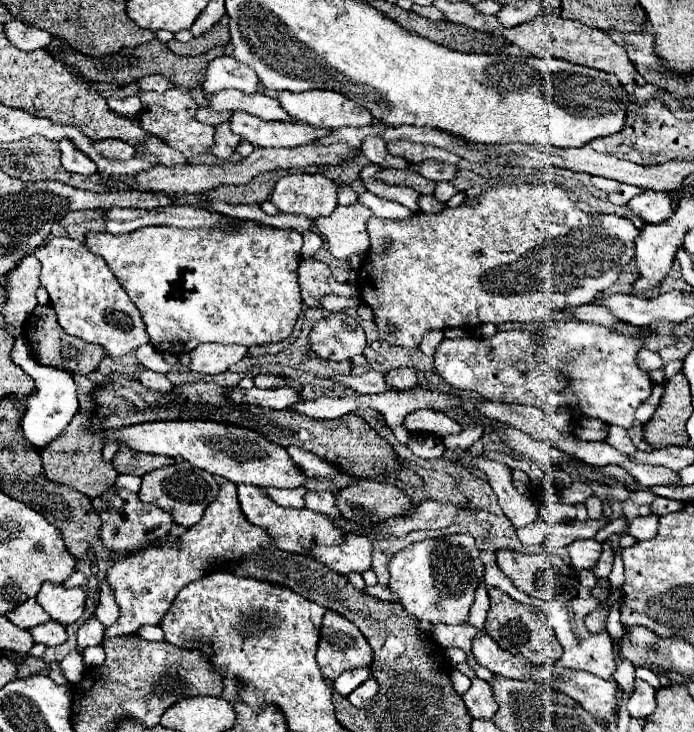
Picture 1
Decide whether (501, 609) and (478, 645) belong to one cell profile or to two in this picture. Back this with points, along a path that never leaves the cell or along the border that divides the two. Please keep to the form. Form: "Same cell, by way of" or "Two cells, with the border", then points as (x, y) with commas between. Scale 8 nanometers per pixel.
Two cells, with the border (484, 631), (500, 645), (500, 648), (520, 656), (525, 656), (530, 662), (539, 667)

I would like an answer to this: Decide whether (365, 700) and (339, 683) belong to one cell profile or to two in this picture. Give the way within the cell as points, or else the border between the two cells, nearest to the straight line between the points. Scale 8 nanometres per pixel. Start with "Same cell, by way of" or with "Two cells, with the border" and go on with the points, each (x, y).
Two cells, with the border (348, 697), (358, 686), (360, 686), (360, 684), (362, 684), (362, 682), (365, 682), (366, 680), (368, 680), (368, 678), (372, 677)

